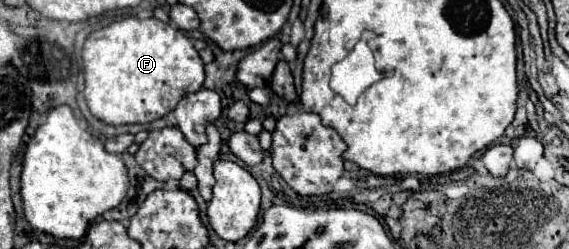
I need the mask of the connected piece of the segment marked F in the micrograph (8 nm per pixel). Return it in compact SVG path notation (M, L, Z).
M121 18L91 32L83 44L83 68L85 68L85 100L95 118L105 124L121 126L121 124L147 124L157 118L169 114L177 102L189 94L197 92L203 86L205 72L203 62L193 48L191 40L173 24L161 22L155 18L139 20L139 18Z

